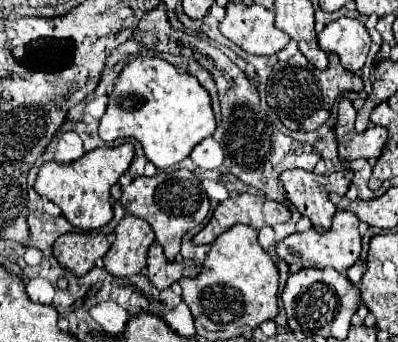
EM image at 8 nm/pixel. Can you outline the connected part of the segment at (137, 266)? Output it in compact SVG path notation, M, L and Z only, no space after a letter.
M125 215L115 227L115 243L103 257L105 269L115 277L133 277L147 263L147 249L155 241L149 225L135 217Z

